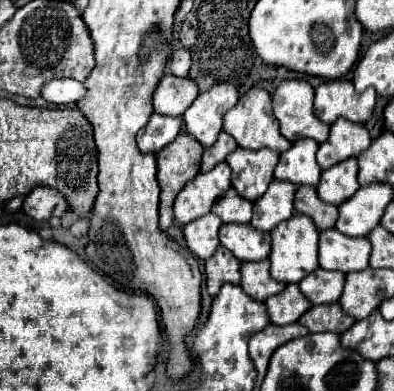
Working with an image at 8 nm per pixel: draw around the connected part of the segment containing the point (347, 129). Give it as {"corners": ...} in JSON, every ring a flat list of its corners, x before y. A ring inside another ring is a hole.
{"corners":[[339,118,331,124,329,138,323,144,319,144,317,162,323,170,331,168,333,164,339,164,367,150,369,144,371,144,371,136,363,124,355,124,345,118]]}

